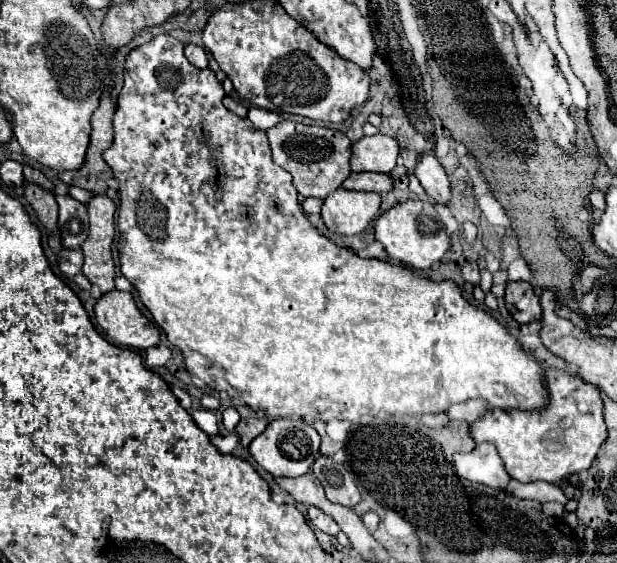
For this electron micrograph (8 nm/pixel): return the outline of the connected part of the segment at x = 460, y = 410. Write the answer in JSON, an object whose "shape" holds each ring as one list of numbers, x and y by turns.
{"shape":[[465,401,465,403,457,403,457,405,451,405,447,415,449,419,466,421,477,421,481,415,485,413,485,403,483,401]]}

